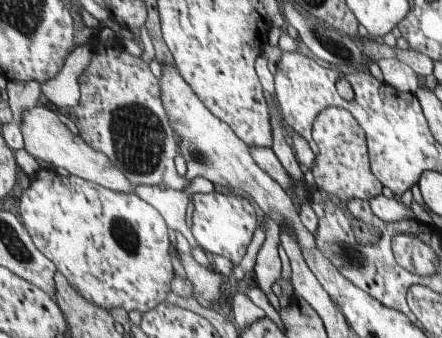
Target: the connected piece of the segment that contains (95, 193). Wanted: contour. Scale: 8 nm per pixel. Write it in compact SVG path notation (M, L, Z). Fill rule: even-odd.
M44 168L31 177L30 188L23 192L19 202L22 224L35 245L57 264L57 269L68 278L72 287L94 306L106 310L140 311L144 315L165 303L168 293L173 291L172 229L161 212L137 194L114 191L73 174Z

